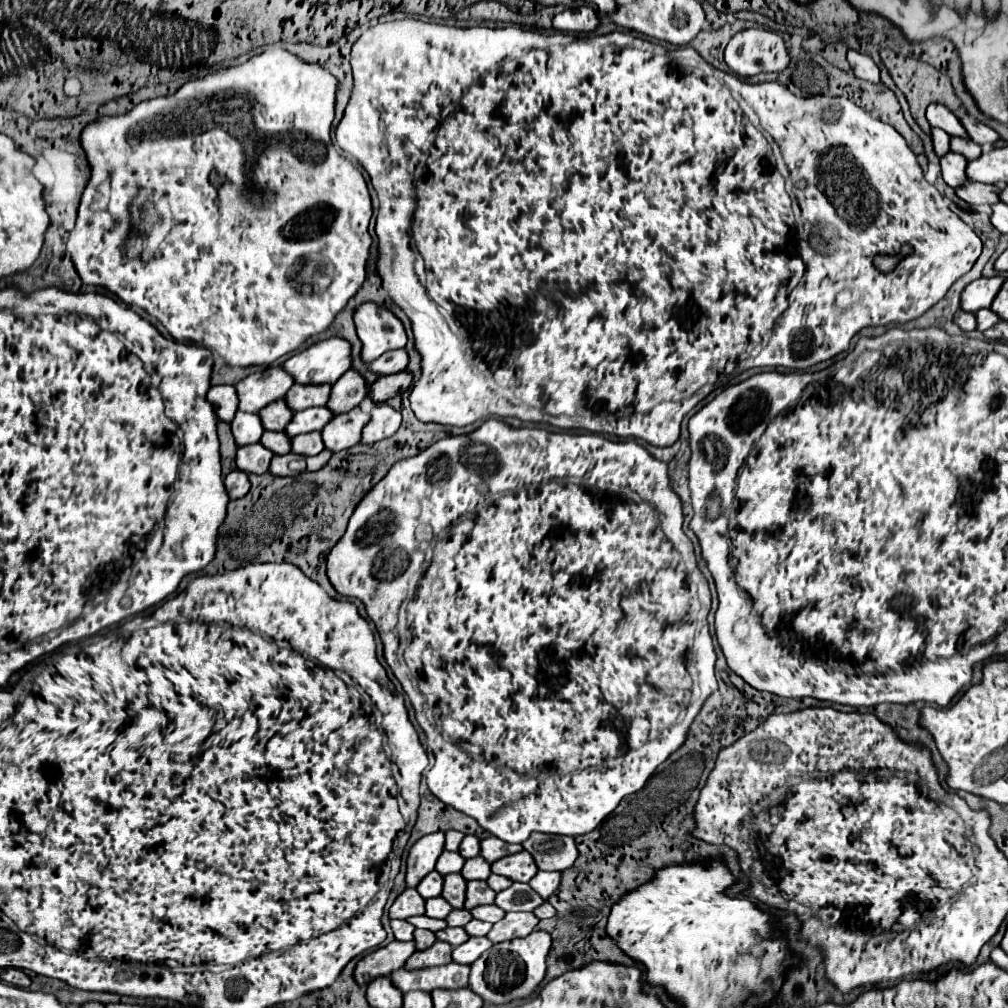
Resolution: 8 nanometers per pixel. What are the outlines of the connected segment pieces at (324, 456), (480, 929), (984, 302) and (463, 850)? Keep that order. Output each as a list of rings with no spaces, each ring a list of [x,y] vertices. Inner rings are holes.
[[[322,451],[320,455],[316,455],[316,457],[304,457],[304,461],[306,461],[306,471],[318,471],[318,469],[322,469],[326,463],[328,463],[328,459],[332,457],[332,453],[330,451]]]
[[[472,919],[464,929],[466,929],[466,933],[468,935],[486,935],[488,931],[490,931],[490,923],[484,923],[484,921],[476,921],[476,919]]]
[[[1002,275],[996,277],[980,277],[972,283],[968,283],[968,287],[964,287],[962,291],[962,299],[960,299],[960,307],[968,313],[976,313],[980,309],[990,307],[992,299],[996,297],[996,293],[1000,291],[1000,285],[1004,283]]]
[[[466,835],[460,843],[460,855],[464,859],[470,859],[470,857],[476,857],[478,853],[480,853],[480,839],[474,835]]]

